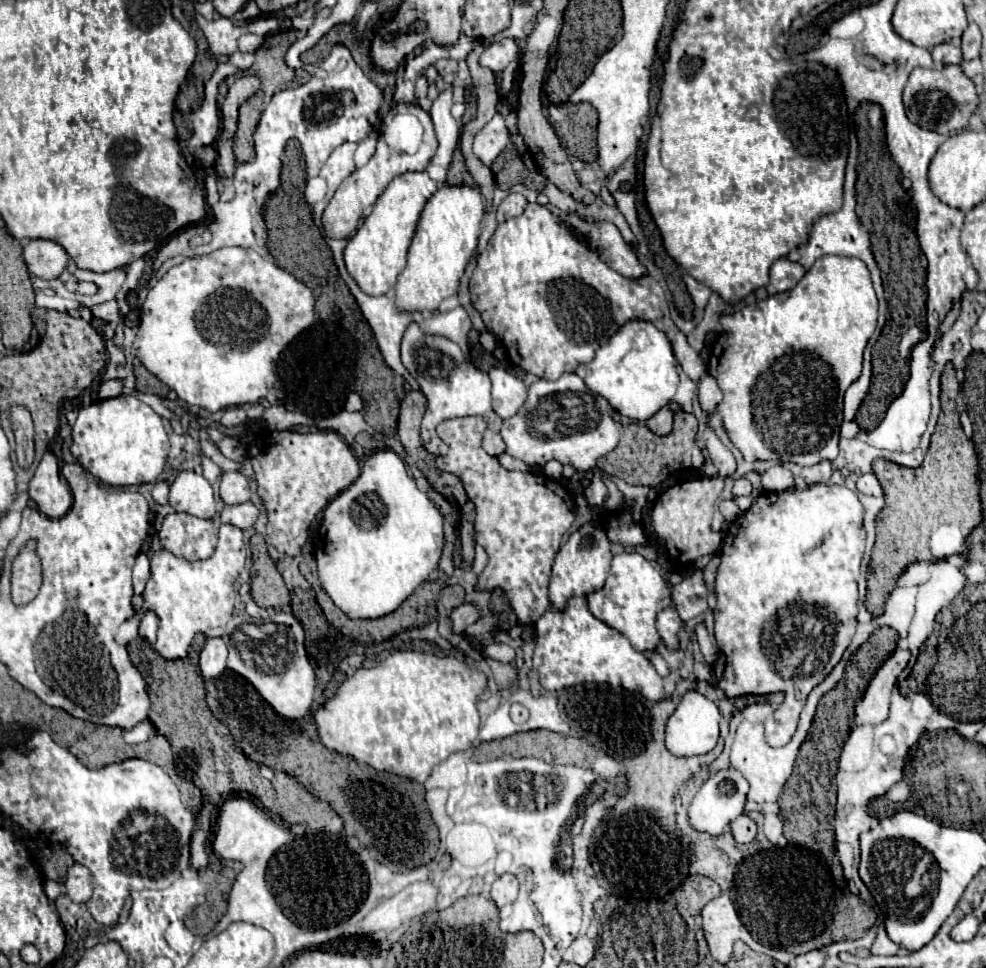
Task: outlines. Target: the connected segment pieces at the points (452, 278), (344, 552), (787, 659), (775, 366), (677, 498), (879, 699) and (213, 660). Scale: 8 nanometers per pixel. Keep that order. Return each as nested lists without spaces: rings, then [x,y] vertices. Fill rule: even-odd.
[[[476,184],[442,186],[428,198],[408,248],[406,268],[398,274],[396,306],[400,310],[434,310],[444,298],[456,294],[464,268],[476,250],[482,218],[484,198]]]
[[[394,450],[374,452],[362,466],[358,480],[342,490],[324,508],[320,540],[316,544],[316,564],[322,588],[328,592],[336,608],[348,618],[380,618],[394,612],[408,596],[422,586],[438,568],[444,548],[444,516],[432,504],[426,492],[418,490],[408,474],[404,460]]]
[[[810,484],[804,490],[798,488],[790,488],[784,492],[762,492],[750,506],[750,510],[746,510],[742,516],[738,516],[730,528],[726,530],[724,536],[724,544],[720,550],[722,556],[722,564],[718,568],[718,578],[716,578],[716,596],[718,596],[718,604],[714,608],[714,636],[716,636],[716,644],[718,644],[718,654],[720,654],[720,662],[714,664],[714,684],[718,688],[724,690],[724,694],[728,698],[736,698],[736,696],[748,696],[748,694],[774,694],[774,692],[784,692],[784,702],[780,704],[780,708],[772,714],[772,718],[768,718],[764,722],[766,728],[766,742],[770,746],[784,746],[792,740],[796,728],[798,728],[798,718],[800,712],[804,708],[804,702],[808,698],[808,694],[834,670],[834,666],[840,662],[842,654],[846,652],[846,648],[852,642],[854,630],[856,630],[856,614],[858,614],[858,590],[856,590],[856,578],[860,574],[860,562],[862,562],[862,554],[864,554],[864,540],[866,540],[866,530],[864,530],[864,506],[858,498],[856,492],[848,490],[846,486],[834,486],[834,484]]]
[[[828,254],[828,256],[818,258],[814,262],[814,266],[796,284],[796,288],[792,288],[788,292],[782,292],[782,294],[776,294],[776,296],[768,296],[766,300],[751,305],[756,306],[744,306],[742,310],[722,318],[724,332],[718,338],[718,342],[714,344],[710,360],[708,360],[708,372],[718,380],[718,386],[724,392],[724,398],[718,404],[716,410],[722,416],[722,422],[724,422],[724,428],[728,432],[728,438],[744,454],[746,462],[778,460],[778,462],[794,462],[794,464],[800,464],[800,466],[814,466],[814,464],[820,464],[824,460],[834,460],[838,456],[838,434],[840,434],[840,424],[842,424],[844,392],[860,376],[862,354],[864,354],[864,348],[866,348],[870,336],[876,330],[876,320],[878,320],[878,298],[876,298],[876,292],[874,292],[874,286],[872,286],[872,280],[870,280],[870,272],[868,272],[866,264],[860,258],[830,256]]]
[[[702,478],[702,480],[684,482],[680,486],[672,486],[660,496],[660,500],[652,510],[652,528],[658,540],[664,542],[664,548],[672,560],[678,560],[682,564],[696,562],[698,558],[720,550],[722,534],[710,530],[714,502],[720,490],[722,490],[722,482],[718,484],[714,478]]]
[[[898,648],[876,672],[872,678],[864,698],[856,706],[856,724],[880,724],[888,718],[888,706],[890,706],[890,694],[894,688],[896,678],[902,674],[910,660],[908,648]]]
[[[210,638],[200,652],[200,670],[204,678],[218,678],[226,670],[228,648],[222,638]]]

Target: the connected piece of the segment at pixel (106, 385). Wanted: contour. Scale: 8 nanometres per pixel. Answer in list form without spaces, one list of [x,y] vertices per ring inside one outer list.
[[[104,380],[98,396],[100,398],[114,398],[114,396],[120,396],[120,390],[122,390],[122,384],[118,380]]]

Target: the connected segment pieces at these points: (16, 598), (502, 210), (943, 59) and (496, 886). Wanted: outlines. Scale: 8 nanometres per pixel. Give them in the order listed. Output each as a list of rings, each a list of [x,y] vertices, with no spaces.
[[[36,540],[26,542],[14,558],[12,602],[24,606],[32,602],[42,586],[42,562],[36,554]]]
[[[508,194],[506,200],[498,206],[498,212],[496,212],[498,222],[502,222],[510,216],[520,216],[524,212],[526,204],[528,204],[528,200],[522,194]]]
[[[938,44],[932,48],[932,58],[936,64],[960,64],[962,58],[962,50],[954,44]]]
[[[502,874],[492,884],[492,900],[502,908],[508,902],[514,902],[518,896],[518,878],[514,874]]]

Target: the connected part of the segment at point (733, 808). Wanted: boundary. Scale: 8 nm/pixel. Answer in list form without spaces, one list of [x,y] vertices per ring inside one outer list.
[[[734,768],[718,770],[714,776],[710,776],[702,784],[702,788],[698,790],[698,794],[694,796],[694,800],[692,800],[690,808],[688,808],[690,824],[696,830],[708,832],[712,836],[722,834],[728,828],[728,822],[742,814],[744,802],[746,802],[746,794],[748,794],[748,782],[746,782],[746,778],[738,770],[734,770]]]

